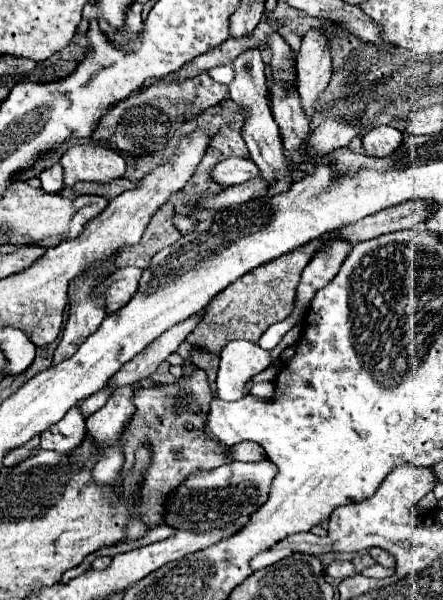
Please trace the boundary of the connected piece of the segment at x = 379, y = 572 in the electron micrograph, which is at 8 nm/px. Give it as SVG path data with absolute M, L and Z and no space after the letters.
M374 564L374 566L366 568L366 570L362 570L362 574L364 576L372 576L372 578L384 578L384 576L392 576L394 568L386 568L382 564Z

